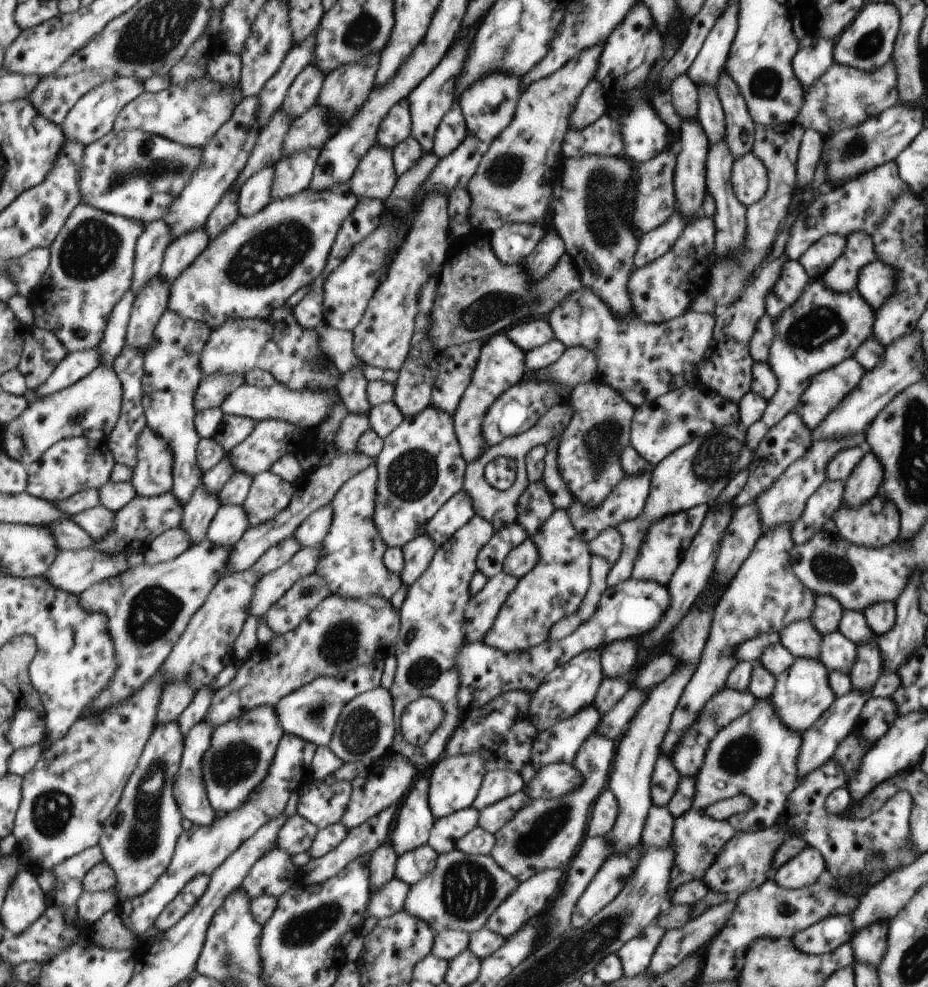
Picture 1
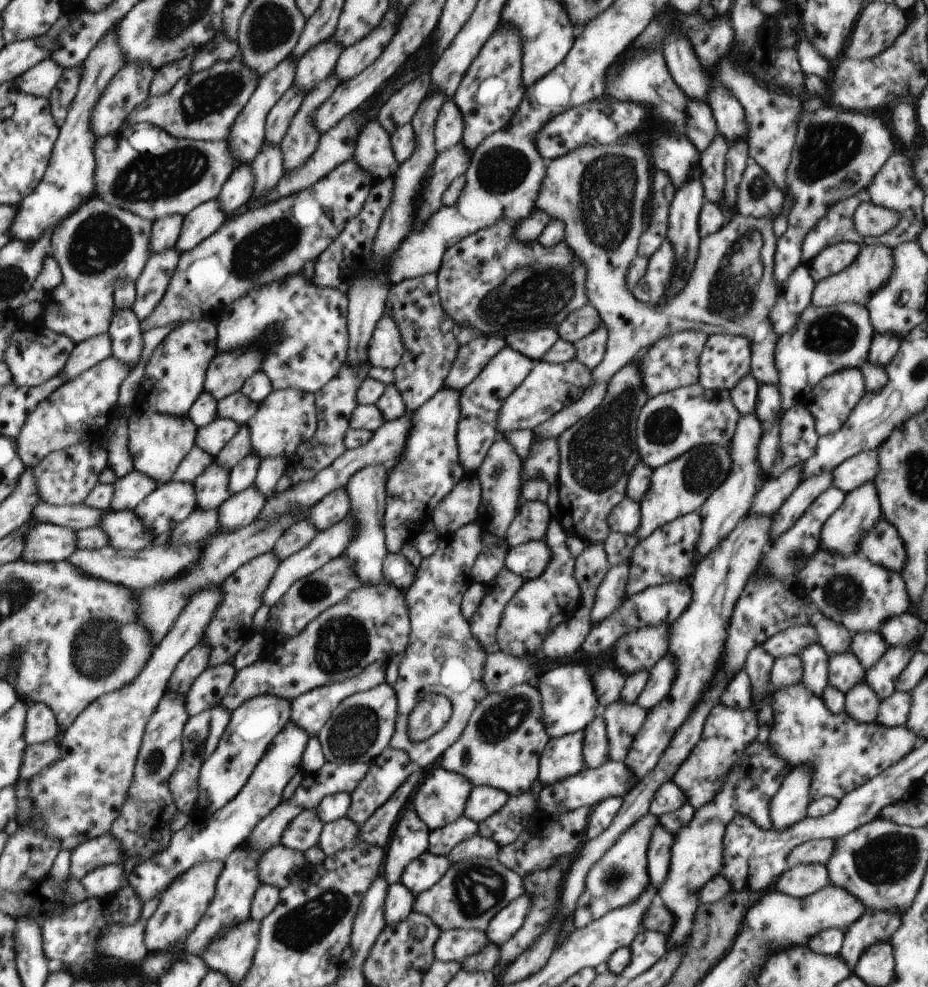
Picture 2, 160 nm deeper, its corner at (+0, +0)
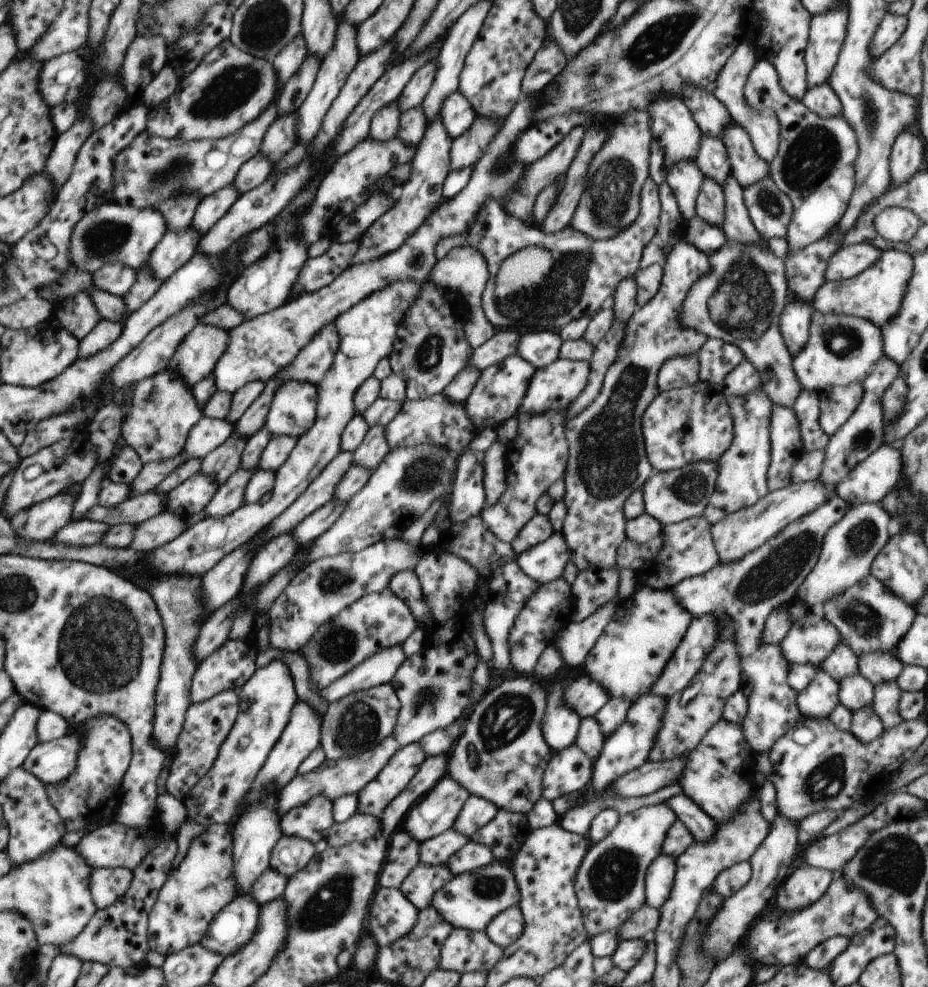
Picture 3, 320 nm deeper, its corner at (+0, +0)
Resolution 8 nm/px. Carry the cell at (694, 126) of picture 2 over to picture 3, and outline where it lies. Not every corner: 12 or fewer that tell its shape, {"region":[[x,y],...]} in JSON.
{"region":[[702,134],[695,162],[717,184],[731,174],[726,148]]}

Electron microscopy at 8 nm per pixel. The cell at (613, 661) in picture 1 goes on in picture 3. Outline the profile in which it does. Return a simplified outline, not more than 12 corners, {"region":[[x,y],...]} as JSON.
{"region":[[576,678],[564,690],[568,708],[584,719],[610,696],[596,680]]}

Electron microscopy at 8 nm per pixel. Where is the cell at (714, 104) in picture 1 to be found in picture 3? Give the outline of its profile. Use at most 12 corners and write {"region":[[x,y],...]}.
{"region":[[704,175],[696,215],[712,226],[724,222],[724,192]]}

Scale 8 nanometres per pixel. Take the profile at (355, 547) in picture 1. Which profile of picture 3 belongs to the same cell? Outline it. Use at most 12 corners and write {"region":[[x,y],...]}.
{"region":[[380,424],[369,428],[352,453],[352,466],[380,466],[389,454]]}

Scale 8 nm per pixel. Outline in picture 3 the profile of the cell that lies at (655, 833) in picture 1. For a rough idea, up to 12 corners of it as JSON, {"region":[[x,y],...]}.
{"region":[[660,854],[648,866],[645,905],[660,909],[674,886],[674,856]]}

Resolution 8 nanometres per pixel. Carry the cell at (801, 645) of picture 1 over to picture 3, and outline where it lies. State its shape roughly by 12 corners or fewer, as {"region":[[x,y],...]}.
{"region":[[816,667],[797,693],[804,718],[829,718],[839,704],[838,683]]}

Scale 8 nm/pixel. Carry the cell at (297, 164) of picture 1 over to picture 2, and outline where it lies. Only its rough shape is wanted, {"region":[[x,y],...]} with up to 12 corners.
{"region":[[332,73],[308,92],[281,144],[286,174],[314,156],[312,116],[341,82]]}

